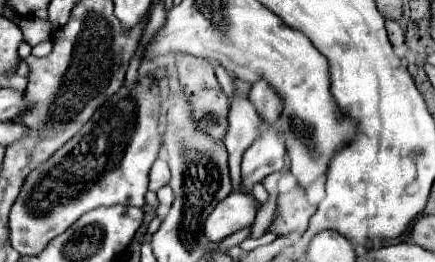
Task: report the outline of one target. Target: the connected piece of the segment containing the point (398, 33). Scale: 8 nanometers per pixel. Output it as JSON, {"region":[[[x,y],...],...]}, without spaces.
{"region":[[[386,19],[386,29],[388,29],[392,45],[404,45],[404,31],[394,19]]]}

